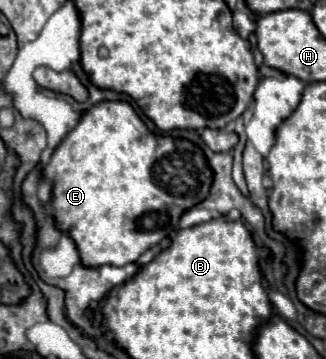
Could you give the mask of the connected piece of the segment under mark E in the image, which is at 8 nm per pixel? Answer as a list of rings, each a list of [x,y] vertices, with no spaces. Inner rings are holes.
[[[100,102],[86,110],[76,128],[58,144],[42,170],[42,178],[52,182],[56,228],[74,240],[82,266],[98,268],[104,264],[124,266],[136,262],[142,252],[156,246],[168,230],[176,226],[184,210],[208,196],[212,170],[198,146],[186,140],[152,134],[128,102]]]

